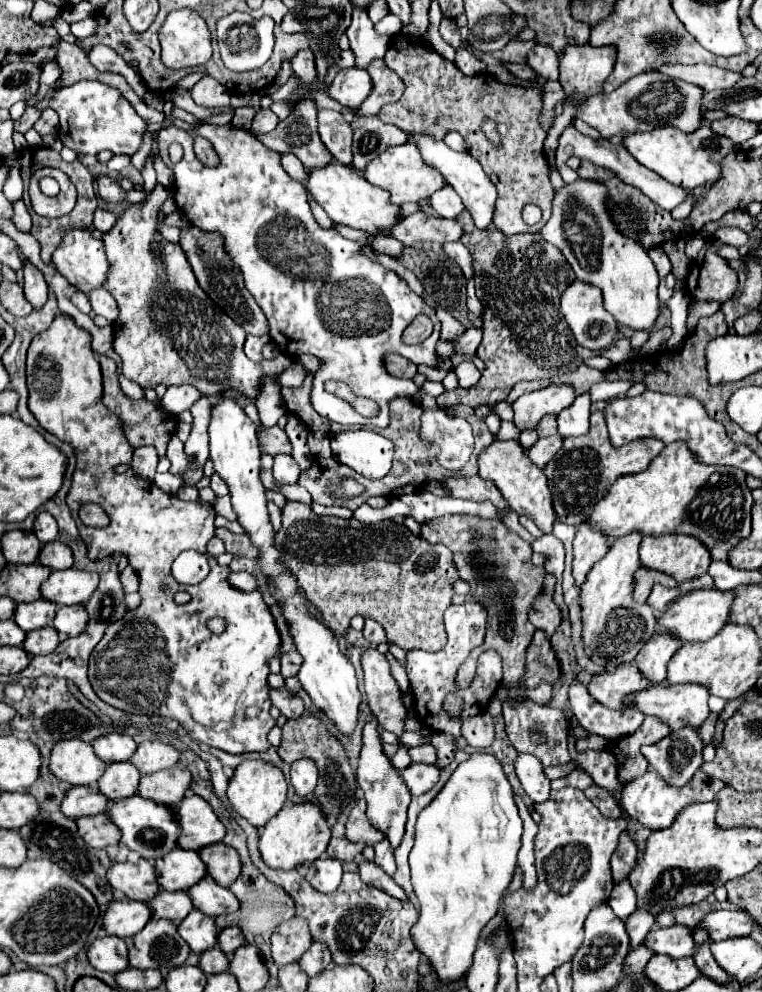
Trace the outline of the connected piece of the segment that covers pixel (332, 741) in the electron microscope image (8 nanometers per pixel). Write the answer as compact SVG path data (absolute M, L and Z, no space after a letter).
M301 716L295 720L287 720L287 724L283 726L283 744L277 752L279 752L281 760L287 764L291 764L293 760L301 760L301 758L309 758L309 760L317 762L319 784L315 788L315 798L317 798L317 804L321 806L321 812L325 814L325 818L339 816L341 812L345 812L347 808L353 806L355 774L349 766L349 756L347 756L343 744L339 742L337 734L329 732L325 722L321 722L315 716Z

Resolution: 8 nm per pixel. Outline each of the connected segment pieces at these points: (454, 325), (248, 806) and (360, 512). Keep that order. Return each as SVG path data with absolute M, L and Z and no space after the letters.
M437 308L437 318L443 322L441 326L441 340L455 340L455 336L461 336L465 332L465 326L457 322L449 312Z
M245 760L243 764L239 764L227 788L231 810L243 816L255 828L263 828L273 816L277 816L277 812L285 804L285 796L287 796L287 782L283 772L263 760Z
M361 504L361 506L355 510L355 518L357 518L359 522L369 524L369 522L379 522L379 520L389 518L389 512L387 512L387 508L373 510L373 508L369 508L367 504Z

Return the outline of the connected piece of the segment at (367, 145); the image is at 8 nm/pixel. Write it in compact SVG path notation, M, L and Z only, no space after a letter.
M377 116L355 118L353 124L353 162L355 170L363 170L369 160L377 158L391 146L407 142L407 132L393 124L381 122Z

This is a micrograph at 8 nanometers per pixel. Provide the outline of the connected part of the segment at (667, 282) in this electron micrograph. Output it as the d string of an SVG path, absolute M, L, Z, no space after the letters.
M669 274L665 280L659 284L659 300L669 300L673 296L673 286L675 286L675 276Z

